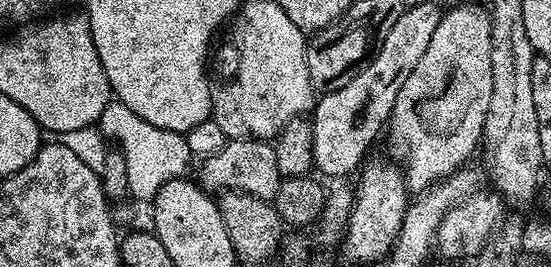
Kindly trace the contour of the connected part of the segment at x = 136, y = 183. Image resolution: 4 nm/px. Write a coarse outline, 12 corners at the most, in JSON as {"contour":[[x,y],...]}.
{"contour":[[120,100],[96,128],[124,155],[130,197],[153,202],[189,174],[185,136],[152,127]]}

